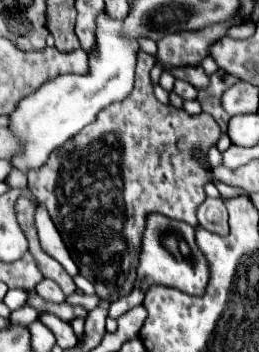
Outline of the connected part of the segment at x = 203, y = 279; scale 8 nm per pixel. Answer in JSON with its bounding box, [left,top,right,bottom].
[109,215,209,319]

